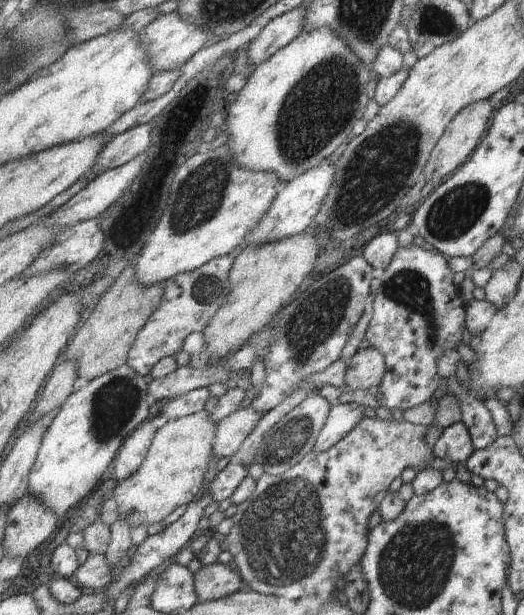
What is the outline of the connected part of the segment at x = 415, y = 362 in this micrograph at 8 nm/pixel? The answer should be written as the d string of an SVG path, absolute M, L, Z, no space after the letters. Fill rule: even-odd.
M416 243L410 247L399 246L388 269L379 277L380 291L374 295L373 316L366 329L365 338L386 359L386 373L378 386L382 397L377 403L389 409L405 411L422 405L438 396L440 376L436 367L438 357L444 350L457 349L462 344L462 299L458 284L454 283L454 272L448 258L436 251L426 251Z

